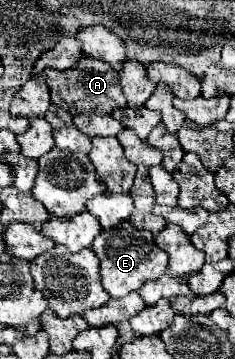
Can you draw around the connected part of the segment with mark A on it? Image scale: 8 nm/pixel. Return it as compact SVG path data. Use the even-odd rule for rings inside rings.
M83 55L77 61L77 65L73 65L69 71L45 69L45 81L51 91L51 103L57 107L65 107L65 111L69 111L71 115L81 115L81 113L109 115L113 109L127 105L117 71L113 71L113 67L109 67L105 61L87 55Z

